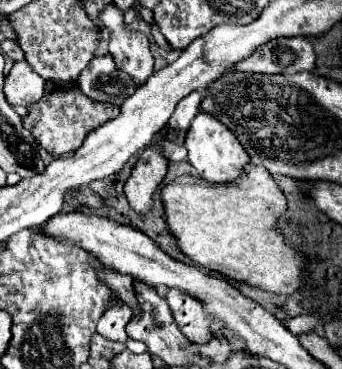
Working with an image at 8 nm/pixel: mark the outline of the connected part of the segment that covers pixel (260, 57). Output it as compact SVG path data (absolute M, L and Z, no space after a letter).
M284 37L276 41L268 41L262 45L250 59L240 61L236 69L244 69L246 73L282 73L292 75L300 71L314 69L314 49L306 37Z

